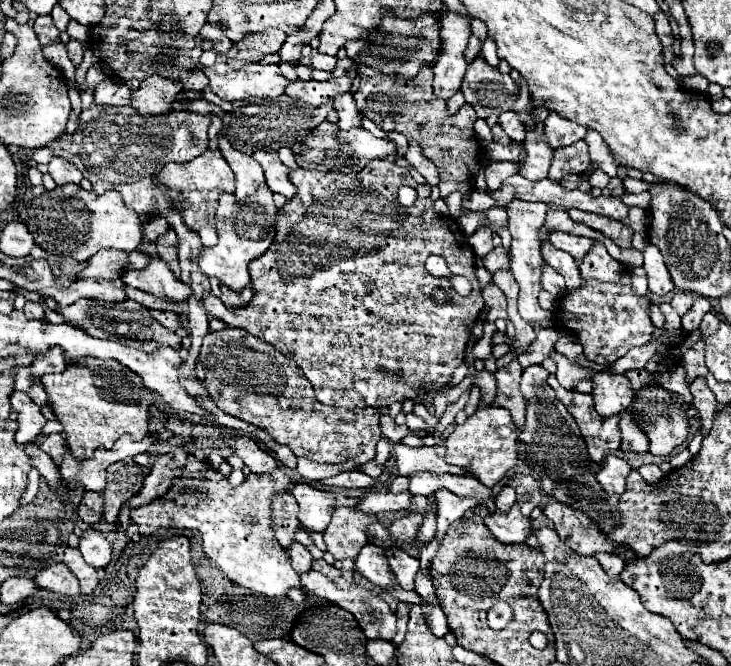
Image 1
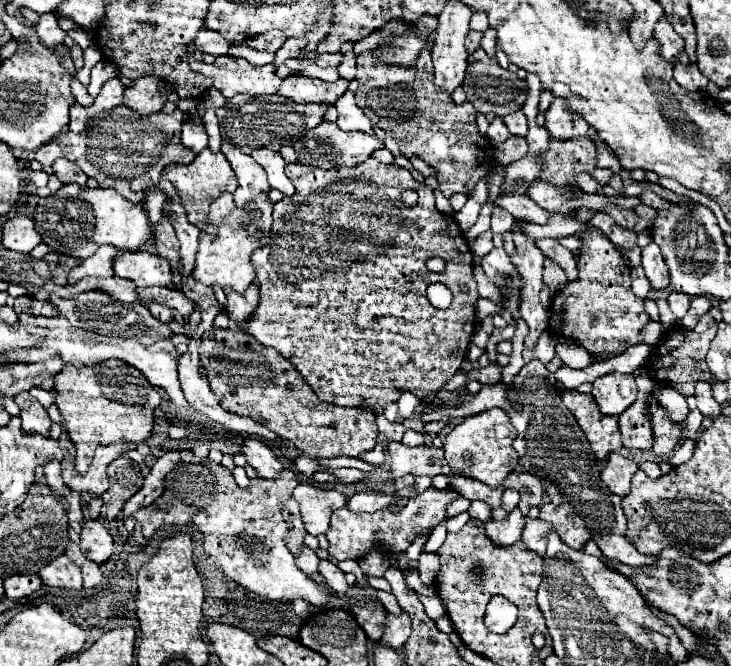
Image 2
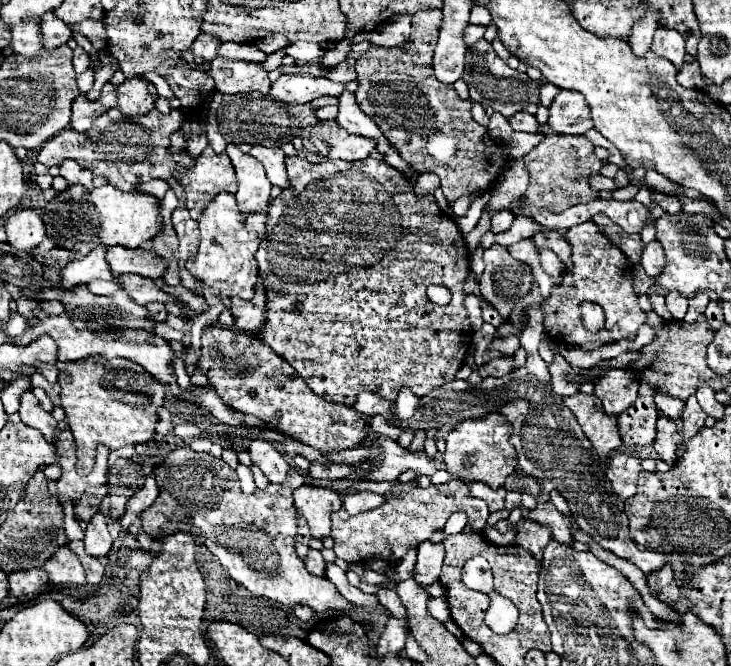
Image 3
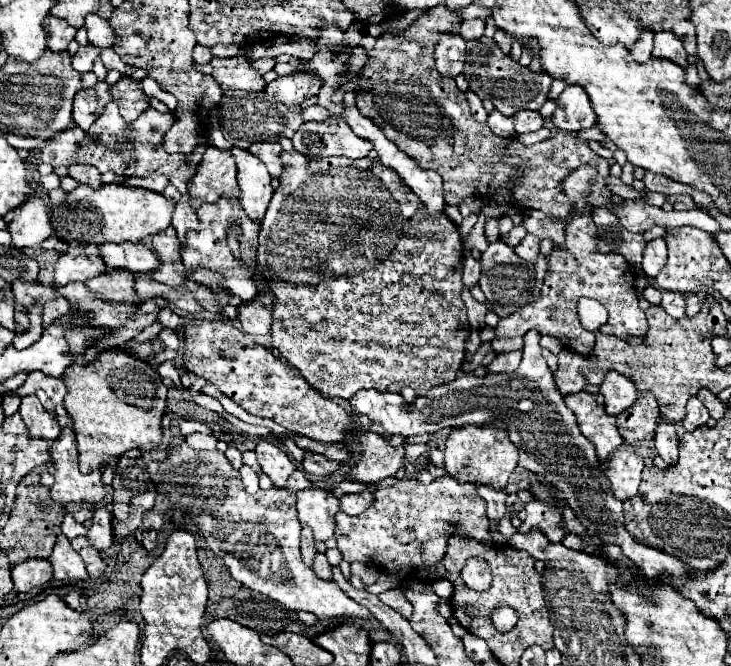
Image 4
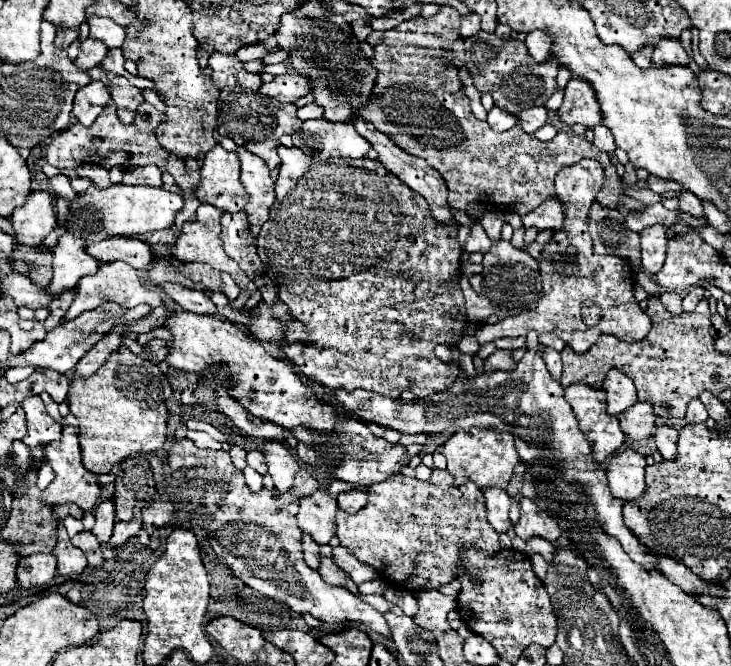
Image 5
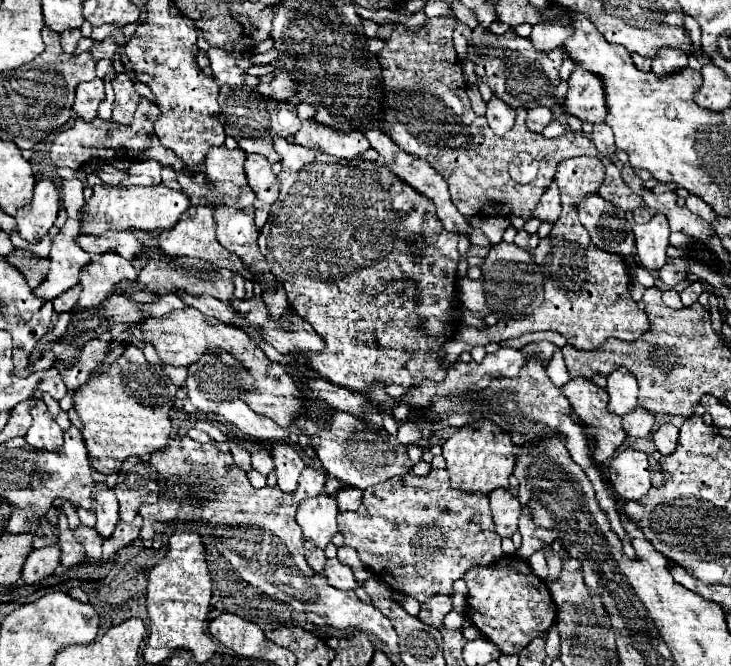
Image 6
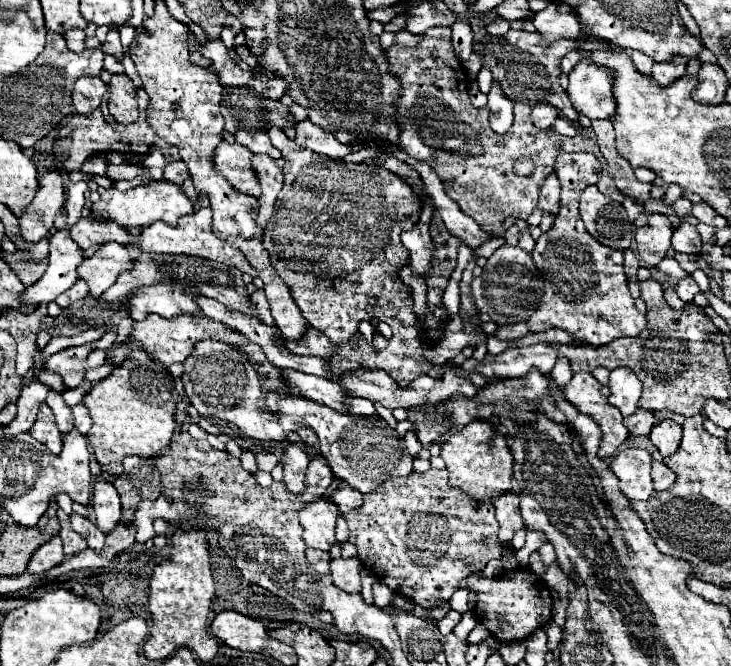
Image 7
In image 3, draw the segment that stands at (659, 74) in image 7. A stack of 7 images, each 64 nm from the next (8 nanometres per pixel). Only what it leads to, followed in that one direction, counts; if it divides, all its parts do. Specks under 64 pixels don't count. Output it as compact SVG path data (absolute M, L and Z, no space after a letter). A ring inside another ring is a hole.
M658 26L658 30L654 32L654 40L652 40L652 52L670 60L676 68L684 66L684 38L670 28Z

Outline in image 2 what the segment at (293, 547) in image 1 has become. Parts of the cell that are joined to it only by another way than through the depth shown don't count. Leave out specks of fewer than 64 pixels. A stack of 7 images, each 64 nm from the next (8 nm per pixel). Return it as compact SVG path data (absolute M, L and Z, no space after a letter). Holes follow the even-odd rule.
M302 546L300 554L296 556L296 566L298 566L304 574L316 574L316 572L318 572L318 562L320 562L320 558L318 558L316 552L310 550L308 546Z

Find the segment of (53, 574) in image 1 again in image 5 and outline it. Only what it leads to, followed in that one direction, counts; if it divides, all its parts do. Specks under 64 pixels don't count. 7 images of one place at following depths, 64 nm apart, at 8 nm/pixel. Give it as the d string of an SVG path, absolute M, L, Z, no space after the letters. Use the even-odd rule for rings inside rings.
M62 524L58 528L58 542L54 546L54 556L58 560L56 568L58 568L60 576L74 576L74 574L82 574L86 570L84 554L72 546Z

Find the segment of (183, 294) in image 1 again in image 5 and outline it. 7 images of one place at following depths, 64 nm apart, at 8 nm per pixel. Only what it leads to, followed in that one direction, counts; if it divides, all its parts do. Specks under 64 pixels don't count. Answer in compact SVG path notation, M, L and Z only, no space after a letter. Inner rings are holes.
M106 238L102 242L88 244L88 252L102 262L126 262L136 270L144 270L154 262L152 248L138 238Z

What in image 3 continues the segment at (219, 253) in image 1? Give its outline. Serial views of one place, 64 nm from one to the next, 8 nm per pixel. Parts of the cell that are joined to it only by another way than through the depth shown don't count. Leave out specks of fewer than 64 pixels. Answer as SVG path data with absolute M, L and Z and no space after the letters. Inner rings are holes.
M220 192L212 202L204 209L198 220L200 230L200 250L196 254L196 260L188 262L186 268L188 272L208 284L214 286L216 282L226 282L230 292L228 294L238 294L242 298L250 298L254 294L254 284L258 280L258 268L254 254L260 244L260 232L266 236L266 212L256 212L254 220L240 212L234 200L234 194Z

